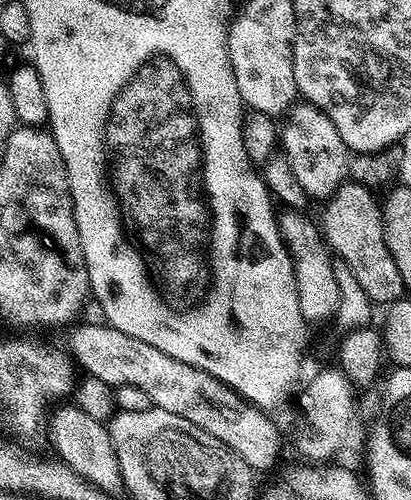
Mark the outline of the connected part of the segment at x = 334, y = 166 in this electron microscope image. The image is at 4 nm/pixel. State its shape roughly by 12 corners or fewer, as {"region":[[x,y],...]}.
{"region":[[297,104],[279,142],[310,199],[349,178],[351,152],[319,108]]}

